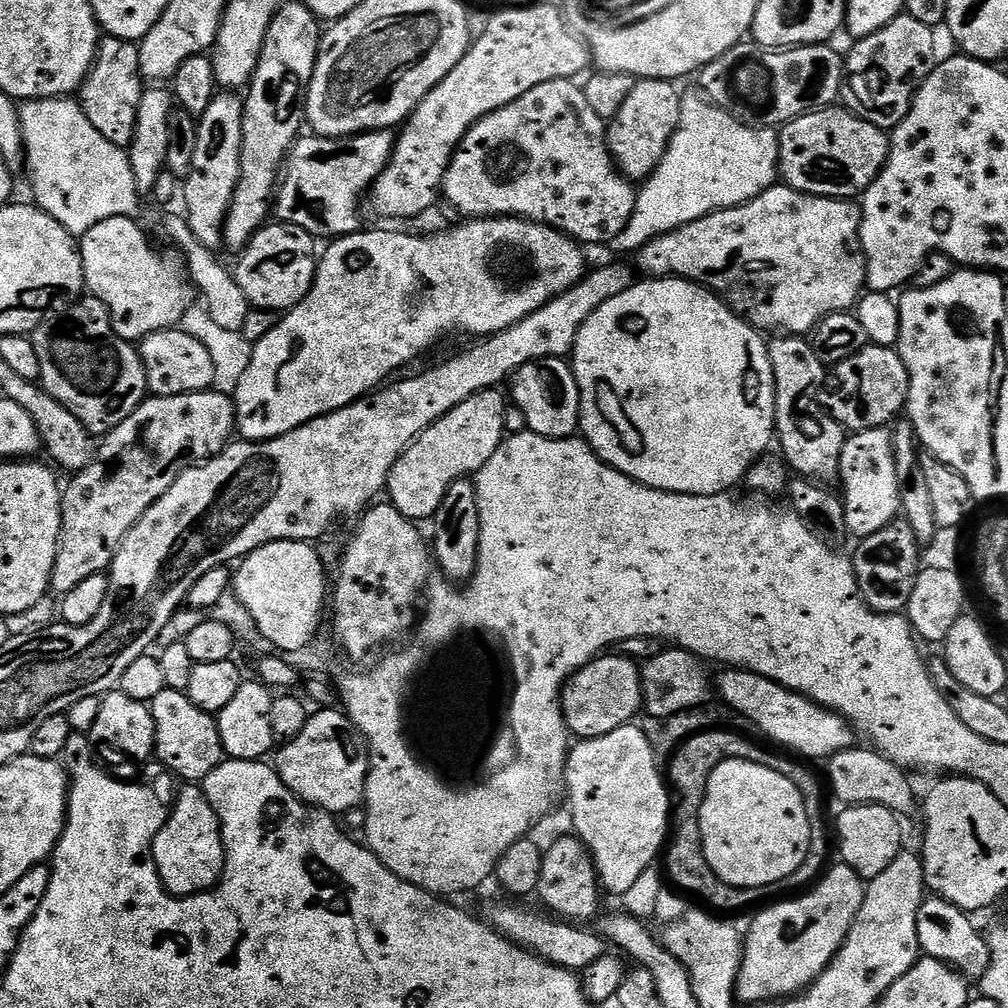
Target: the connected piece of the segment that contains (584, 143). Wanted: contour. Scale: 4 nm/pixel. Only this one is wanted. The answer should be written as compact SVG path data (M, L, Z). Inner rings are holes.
M575 79L542 82L542 86L534 86L534 90L522 94L522 98L510 102L510 106L502 106L502 110L494 110L486 118L482 118L466 133L463 142L456 149L456 153L452 155L452 161L444 175L442 189L443 199L445 201L448 199L461 212L461 217L519 216L522 220L532 220L536 224L545 224L551 228L556 228L581 246L589 246L588 244L604 244L604 246L608 246L611 245L612 239L618 234L622 234L622 230L628 225L630 218L634 214L637 189L634 187L633 181L629 180L616 167L616 161L612 158L612 151L608 148L606 121L598 118L598 114L594 114L594 109L586 102L583 87L576 83Z

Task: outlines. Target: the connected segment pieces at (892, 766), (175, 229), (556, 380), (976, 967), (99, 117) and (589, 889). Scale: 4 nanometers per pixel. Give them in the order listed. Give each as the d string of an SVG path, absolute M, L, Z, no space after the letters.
M853 746L845 752L827 761L828 780L832 783L832 792L841 800L841 805L877 804L888 808L891 812L903 814L912 808L916 796L912 793L912 784L908 781L909 773L894 761L889 760L883 752L871 747Z
M178 212L177 214L166 214L163 216L160 226L165 236L171 238L175 246L185 254L186 274L193 287L207 299L213 321L219 328L231 334L239 333L250 311L250 305L241 288L236 284L235 275L222 266L215 257L213 249L203 246L202 242L195 237L186 216Z
M560 358L536 360L518 369L516 375L511 377L511 384L511 403L526 414L529 432L551 440L566 440L577 435L580 426L580 391L571 363Z
M929 895L918 910L918 942L924 956L951 964L961 976L972 982L979 982L990 966L991 950L988 941L972 925L973 917L958 906L946 902L940 896Z
M117 36L101 39L100 47L96 49L96 63L78 93L78 103L86 114L91 131L96 131L101 141L127 149L134 138L145 91L146 81L140 73L139 47L133 41L120 40Z
M575 835L560 836L546 848L542 862L542 878L538 882L536 892L541 902L549 908L547 911L565 921L595 921L601 911L600 896L602 897L601 889L598 887L596 865L592 863L592 854L588 847Z

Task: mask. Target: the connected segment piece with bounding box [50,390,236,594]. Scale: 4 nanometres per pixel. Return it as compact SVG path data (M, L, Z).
M215 390L207 392L191 392L190 394L178 394L177 396L152 396L143 400L130 415L123 420L113 432L108 433L99 441L98 447L95 449L94 455L85 468L81 468L79 472L71 477L68 488L62 492L62 511L60 513L60 541L58 542L58 550L54 558L54 570L52 571L51 591L57 594L63 594L74 590L74 586L79 586L82 582L86 582L86 578L98 576L107 573L112 566L112 560L116 556L116 551L120 548L120 541L124 535L131 530L137 522L142 518L142 514L146 514L146 510L158 498L162 498L162 494L166 494L166 490L170 490L170 486L180 477L182 470L189 466L195 466L211 460L219 452L224 451L228 447L236 432L236 402L231 395L220 393Z

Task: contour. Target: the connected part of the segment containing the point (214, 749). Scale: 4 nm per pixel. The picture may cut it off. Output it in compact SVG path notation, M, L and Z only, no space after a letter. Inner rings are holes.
M164 687L150 701L150 707L156 727L155 759L160 759L174 775L181 776L181 781L202 782L219 764L224 763L226 757L217 717L194 706L187 692Z

